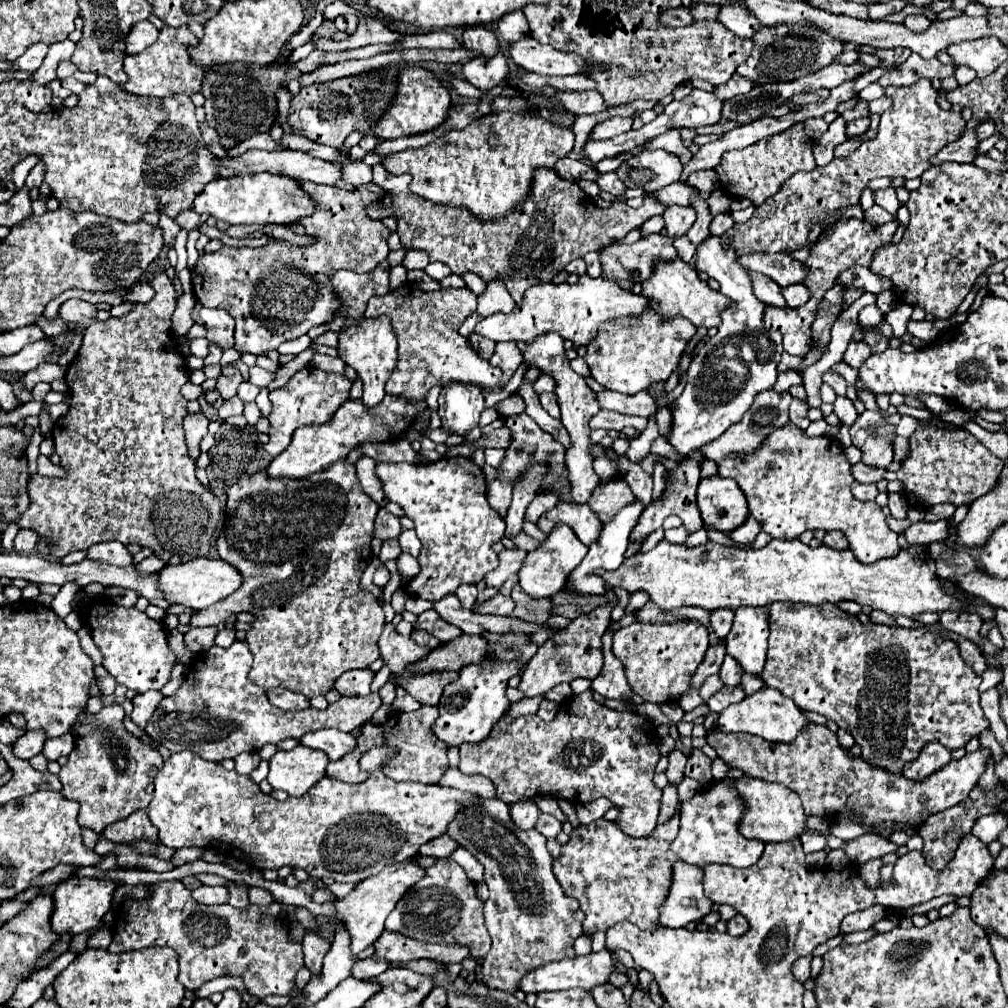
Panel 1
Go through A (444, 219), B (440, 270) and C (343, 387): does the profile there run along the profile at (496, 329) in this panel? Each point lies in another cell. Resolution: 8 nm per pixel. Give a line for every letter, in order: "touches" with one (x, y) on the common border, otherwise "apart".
A: touches (532, 287)
B: apart
C: apart

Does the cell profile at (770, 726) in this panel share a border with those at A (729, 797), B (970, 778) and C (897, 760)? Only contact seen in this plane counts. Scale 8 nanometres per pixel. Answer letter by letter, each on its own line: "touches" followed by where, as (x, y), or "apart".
A: apart
B: touches (762, 737)
C: touches (785, 695)

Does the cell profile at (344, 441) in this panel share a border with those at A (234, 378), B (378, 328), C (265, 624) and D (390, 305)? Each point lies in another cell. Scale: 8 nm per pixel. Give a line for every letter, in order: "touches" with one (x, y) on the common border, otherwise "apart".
A: apart
B: touches (374, 405)
C: touches (305, 476)
D: touches (404, 399)

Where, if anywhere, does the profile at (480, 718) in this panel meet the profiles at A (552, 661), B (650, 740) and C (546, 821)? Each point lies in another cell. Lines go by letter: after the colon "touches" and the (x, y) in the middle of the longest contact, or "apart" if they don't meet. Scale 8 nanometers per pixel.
A: touches (528, 661)
B: touches (488, 733)
C: apart

